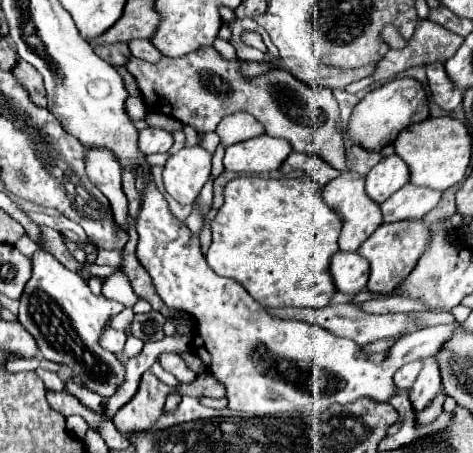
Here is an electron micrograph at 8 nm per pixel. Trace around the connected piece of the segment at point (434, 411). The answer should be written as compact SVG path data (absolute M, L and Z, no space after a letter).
M440 391L440 395L436 395L436 399L432 399L432 403L418 415L418 423L430 423L430 421L434 421L440 413L442 413L442 403L444 403L444 399L446 399L446 395L444 395L444 391Z

